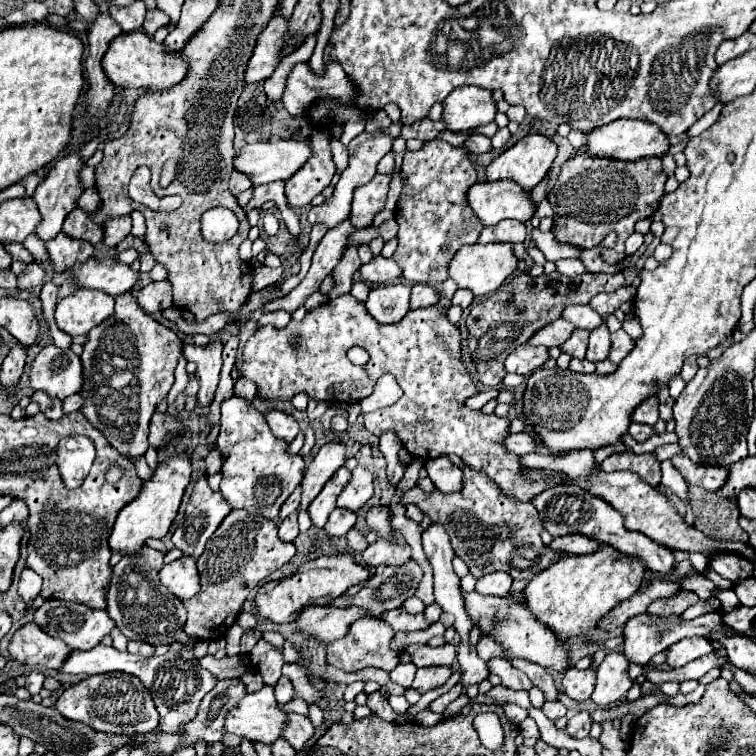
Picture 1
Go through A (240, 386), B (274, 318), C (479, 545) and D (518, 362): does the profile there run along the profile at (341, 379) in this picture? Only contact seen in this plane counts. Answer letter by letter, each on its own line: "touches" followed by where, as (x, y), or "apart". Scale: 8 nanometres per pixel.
A: touches (252, 382)
B: touches (274, 326)
C: touches (496, 483)
D: apart

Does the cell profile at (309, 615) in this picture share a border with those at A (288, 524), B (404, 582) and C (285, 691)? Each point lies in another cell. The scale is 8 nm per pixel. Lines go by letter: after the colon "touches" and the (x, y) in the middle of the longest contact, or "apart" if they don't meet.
A: apart
B: touches (351, 605)
C: apart

